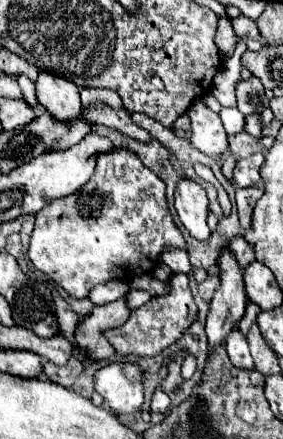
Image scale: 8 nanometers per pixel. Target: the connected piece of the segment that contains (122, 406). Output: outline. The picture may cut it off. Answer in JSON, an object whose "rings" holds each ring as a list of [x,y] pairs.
{"rings":[[[112,363],[94,375],[96,391],[104,397],[104,405],[112,413],[136,413],[144,403],[144,385],[142,385],[142,369],[130,363]]]}

